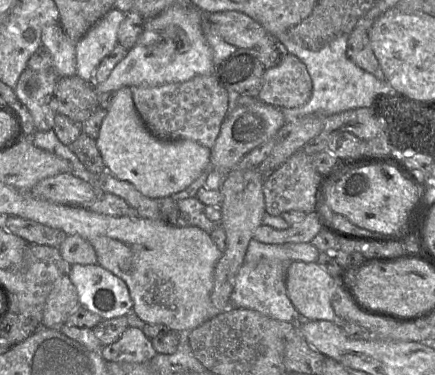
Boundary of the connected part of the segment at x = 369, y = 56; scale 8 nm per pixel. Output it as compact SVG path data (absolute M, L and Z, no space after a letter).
M354 27L349 33L347 56L363 70L380 80L386 81L379 61L371 47L368 29Z

